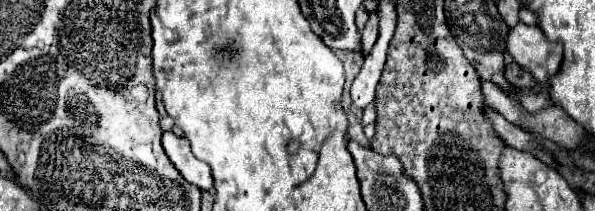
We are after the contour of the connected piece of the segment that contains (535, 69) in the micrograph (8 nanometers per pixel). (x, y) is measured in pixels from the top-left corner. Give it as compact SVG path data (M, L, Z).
M517 23L509 29L505 39L507 53L539 81L547 81L549 75L559 71L563 59L563 47L549 43L539 27Z

